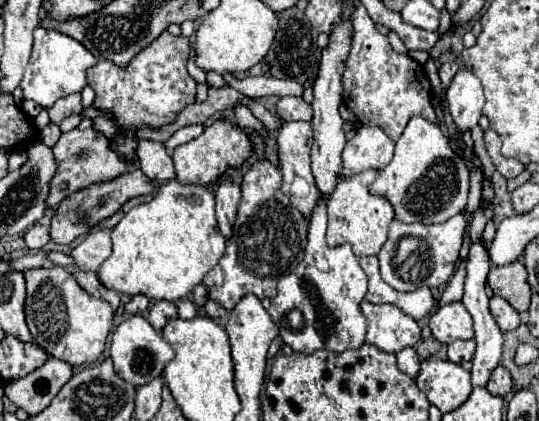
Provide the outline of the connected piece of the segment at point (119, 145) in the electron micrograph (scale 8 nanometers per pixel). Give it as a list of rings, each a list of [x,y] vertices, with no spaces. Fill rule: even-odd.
[[[163,31],[153,43],[143,47],[127,67],[119,67],[107,59],[101,59],[95,67],[87,69],[89,87],[95,91],[95,109],[111,113],[117,127],[117,135],[111,139],[111,149],[125,161],[133,163],[137,157],[137,131],[141,127],[161,129],[177,119],[185,105],[195,103],[195,79],[187,73],[189,39],[185,35],[173,37]]]

